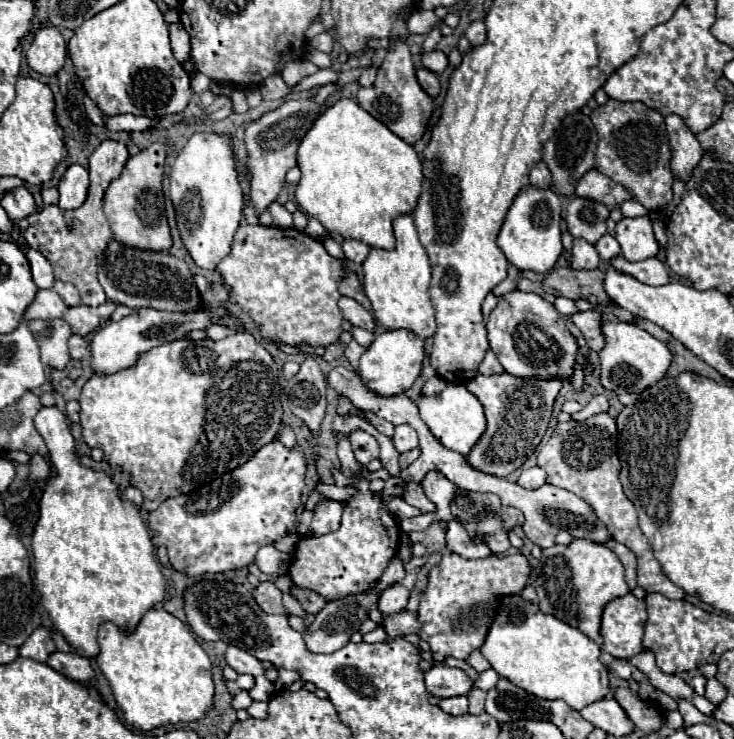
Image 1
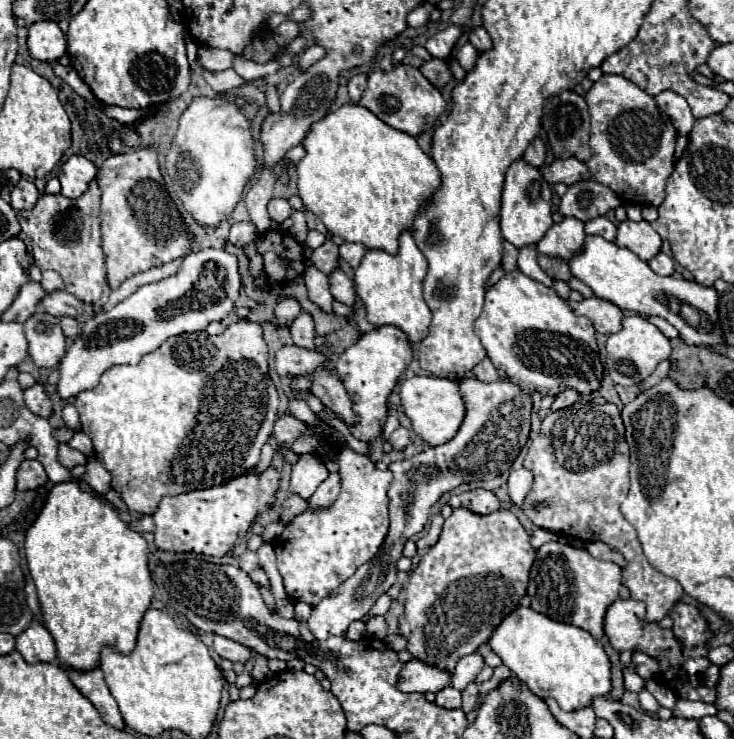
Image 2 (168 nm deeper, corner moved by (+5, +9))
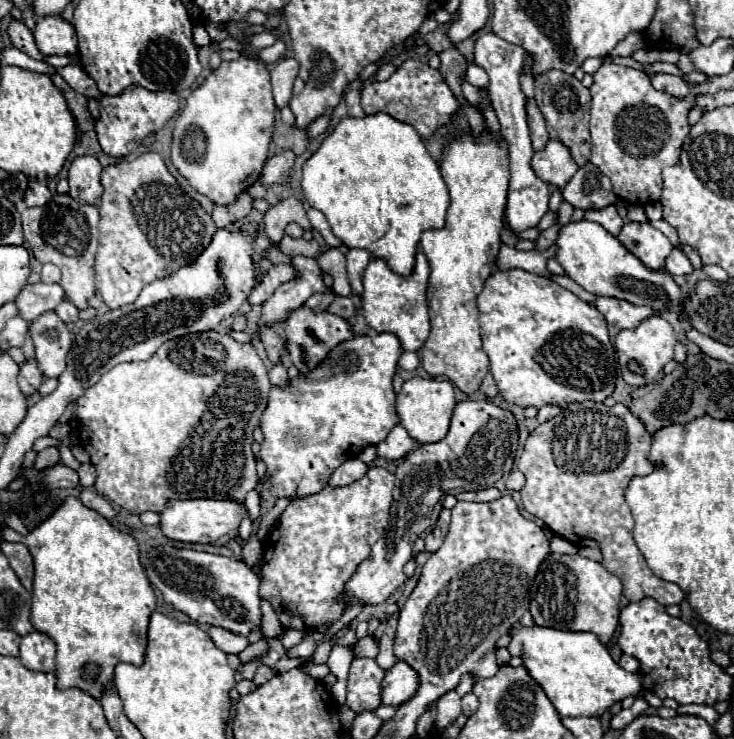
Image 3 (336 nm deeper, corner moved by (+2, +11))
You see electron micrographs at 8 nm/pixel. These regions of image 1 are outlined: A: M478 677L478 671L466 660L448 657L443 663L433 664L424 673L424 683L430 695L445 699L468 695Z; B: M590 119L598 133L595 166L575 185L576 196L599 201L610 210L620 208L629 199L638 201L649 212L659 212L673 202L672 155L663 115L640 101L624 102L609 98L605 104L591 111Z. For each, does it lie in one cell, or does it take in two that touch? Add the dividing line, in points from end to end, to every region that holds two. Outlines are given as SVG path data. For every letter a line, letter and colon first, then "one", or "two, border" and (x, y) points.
A: two, border (443, 663), (460, 668), (473, 682)
B: two, border (594, 168), (618, 182), (633, 198)

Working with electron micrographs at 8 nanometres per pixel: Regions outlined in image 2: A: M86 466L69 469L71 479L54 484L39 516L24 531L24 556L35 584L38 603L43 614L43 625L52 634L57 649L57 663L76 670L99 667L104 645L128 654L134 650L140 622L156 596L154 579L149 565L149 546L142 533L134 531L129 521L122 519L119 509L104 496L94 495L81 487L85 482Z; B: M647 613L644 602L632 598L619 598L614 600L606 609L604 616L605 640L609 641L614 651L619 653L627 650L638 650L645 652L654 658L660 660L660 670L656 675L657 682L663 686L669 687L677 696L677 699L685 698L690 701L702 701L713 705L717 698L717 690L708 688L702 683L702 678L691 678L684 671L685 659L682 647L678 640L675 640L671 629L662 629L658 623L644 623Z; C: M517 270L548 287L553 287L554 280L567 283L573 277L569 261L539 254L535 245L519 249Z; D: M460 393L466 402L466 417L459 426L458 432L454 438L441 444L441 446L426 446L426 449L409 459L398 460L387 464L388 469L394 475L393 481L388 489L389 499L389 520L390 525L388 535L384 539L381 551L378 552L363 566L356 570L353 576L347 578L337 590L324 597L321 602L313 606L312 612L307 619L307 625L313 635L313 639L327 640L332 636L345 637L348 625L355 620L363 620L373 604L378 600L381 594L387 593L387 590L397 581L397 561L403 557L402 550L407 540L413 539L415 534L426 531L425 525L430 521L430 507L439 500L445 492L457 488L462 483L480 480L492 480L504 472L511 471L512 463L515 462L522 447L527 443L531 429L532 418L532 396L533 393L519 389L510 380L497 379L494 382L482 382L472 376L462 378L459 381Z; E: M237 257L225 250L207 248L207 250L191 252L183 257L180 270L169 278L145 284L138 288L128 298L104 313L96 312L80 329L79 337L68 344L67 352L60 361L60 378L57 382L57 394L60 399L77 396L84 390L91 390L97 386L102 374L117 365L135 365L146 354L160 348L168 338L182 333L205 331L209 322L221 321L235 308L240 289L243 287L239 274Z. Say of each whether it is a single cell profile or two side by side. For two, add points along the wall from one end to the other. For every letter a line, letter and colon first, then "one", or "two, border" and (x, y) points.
A: one
B: one
C: two, border (539, 254), (536, 257), (537, 263), (554, 279)
D: one
E: one

